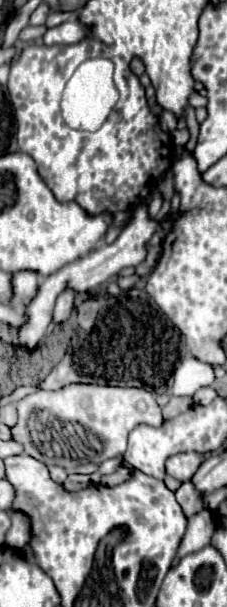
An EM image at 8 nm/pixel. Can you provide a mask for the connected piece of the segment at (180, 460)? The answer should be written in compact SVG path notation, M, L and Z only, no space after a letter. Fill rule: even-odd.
M191 451L191 453L177 453L167 459L167 475L179 479L179 481L189 481L193 473L199 469L203 461L203 455Z

